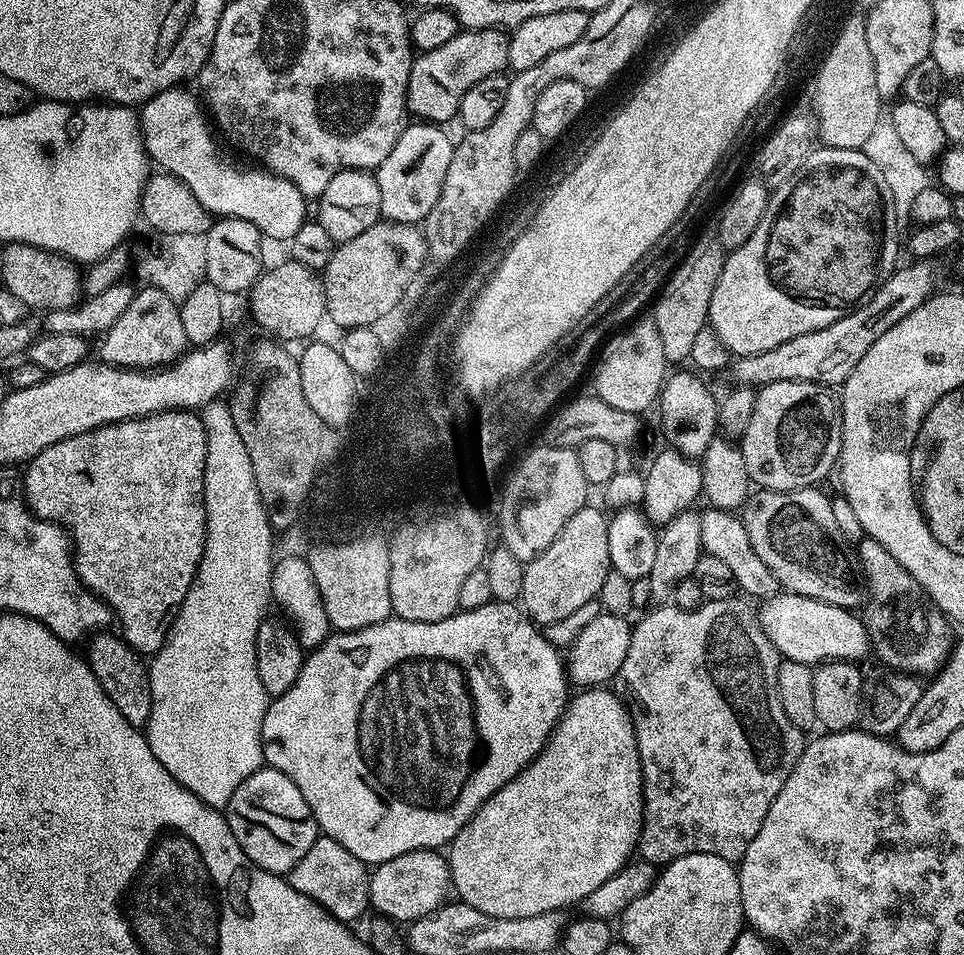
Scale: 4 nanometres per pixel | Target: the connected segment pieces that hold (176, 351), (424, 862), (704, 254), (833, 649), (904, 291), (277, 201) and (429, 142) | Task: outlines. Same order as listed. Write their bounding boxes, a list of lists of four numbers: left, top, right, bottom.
[[99,286,189,370],[368,850,450,922],[650,235,726,366],[758,590,870,666],[735,259,937,386],[139,86,306,241],[375,122,454,225]]

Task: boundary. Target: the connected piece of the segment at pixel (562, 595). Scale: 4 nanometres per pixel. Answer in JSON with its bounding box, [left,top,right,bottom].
[520,507,613,626]

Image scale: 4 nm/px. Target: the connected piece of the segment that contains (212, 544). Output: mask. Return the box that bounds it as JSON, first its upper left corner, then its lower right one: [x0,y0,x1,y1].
[146,399,274,810]

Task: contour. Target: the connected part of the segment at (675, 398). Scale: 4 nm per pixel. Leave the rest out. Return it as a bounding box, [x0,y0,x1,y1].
[658,371,720,458]

